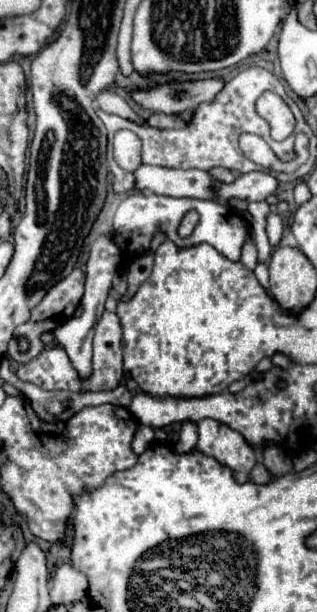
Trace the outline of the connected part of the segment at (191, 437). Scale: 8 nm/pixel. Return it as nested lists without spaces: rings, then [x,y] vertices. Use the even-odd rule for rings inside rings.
[[[184,421],[182,431],[180,431],[180,441],[176,443],[178,453],[188,453],[188,449],[194,449],[198,441],[198,429],[194,421]]]

